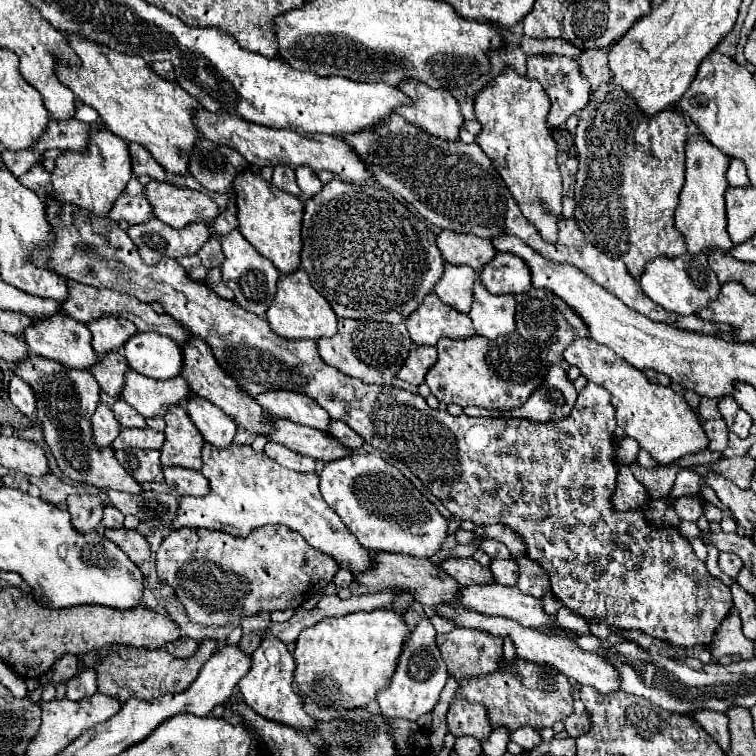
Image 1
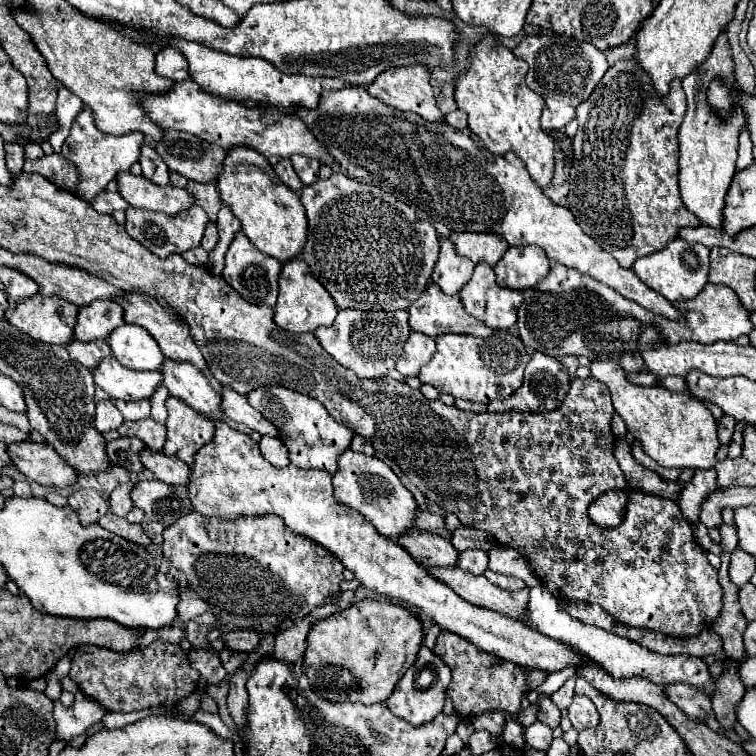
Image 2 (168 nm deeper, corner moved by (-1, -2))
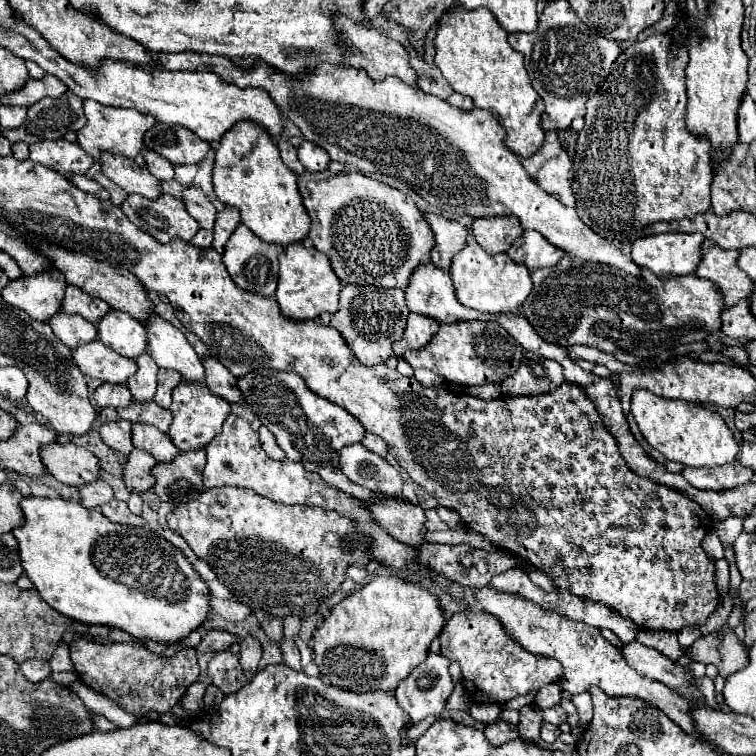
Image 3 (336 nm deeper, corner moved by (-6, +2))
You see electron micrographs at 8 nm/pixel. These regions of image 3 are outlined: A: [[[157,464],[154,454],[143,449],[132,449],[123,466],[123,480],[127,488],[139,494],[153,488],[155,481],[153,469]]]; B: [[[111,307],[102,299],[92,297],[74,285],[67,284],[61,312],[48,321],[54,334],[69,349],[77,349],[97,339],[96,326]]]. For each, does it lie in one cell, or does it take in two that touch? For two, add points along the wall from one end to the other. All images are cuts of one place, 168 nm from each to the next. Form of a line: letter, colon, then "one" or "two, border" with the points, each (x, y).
A: one
B: two, border (61, 312), (65, 311), (69, 314), (81, 315), (94, 326)

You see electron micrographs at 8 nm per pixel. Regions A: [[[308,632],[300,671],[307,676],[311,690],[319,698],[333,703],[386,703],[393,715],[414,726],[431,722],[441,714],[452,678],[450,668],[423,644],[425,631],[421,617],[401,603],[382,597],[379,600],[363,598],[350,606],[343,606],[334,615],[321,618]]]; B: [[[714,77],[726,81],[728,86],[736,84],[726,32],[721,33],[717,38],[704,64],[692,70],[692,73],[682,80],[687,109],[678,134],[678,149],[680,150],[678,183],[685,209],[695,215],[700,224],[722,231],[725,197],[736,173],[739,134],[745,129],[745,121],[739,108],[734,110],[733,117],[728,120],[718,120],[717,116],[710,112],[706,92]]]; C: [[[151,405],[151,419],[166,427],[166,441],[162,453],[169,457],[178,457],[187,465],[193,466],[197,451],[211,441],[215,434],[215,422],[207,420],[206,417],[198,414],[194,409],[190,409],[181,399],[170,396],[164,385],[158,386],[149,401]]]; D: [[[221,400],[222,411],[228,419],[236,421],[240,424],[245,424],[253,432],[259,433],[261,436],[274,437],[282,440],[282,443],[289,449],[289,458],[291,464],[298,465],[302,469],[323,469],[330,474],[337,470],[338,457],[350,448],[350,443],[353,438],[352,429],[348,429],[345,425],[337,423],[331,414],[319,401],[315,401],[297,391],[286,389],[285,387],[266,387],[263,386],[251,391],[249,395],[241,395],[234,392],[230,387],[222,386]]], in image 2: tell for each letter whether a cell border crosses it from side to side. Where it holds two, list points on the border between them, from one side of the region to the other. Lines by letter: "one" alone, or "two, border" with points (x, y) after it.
A: two, border (422, 643), (416, 652), (414, 661), (394, 685), (386, 702)
B: one
C: two, border (169, 395), (165, 400), (167, 415), (164, 424)
D: two, border (246, 395), (248, 402), (277, 426), (284, 435), (283, 440)

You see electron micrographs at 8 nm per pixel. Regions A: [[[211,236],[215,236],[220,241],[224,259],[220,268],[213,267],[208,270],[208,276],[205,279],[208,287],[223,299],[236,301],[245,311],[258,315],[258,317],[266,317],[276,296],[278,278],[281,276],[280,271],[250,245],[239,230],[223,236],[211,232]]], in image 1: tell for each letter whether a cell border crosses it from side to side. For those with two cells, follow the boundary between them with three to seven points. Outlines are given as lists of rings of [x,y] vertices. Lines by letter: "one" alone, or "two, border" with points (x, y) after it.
A: two, border (220, 268), (221, 279), (232, 292), (233, 299)

